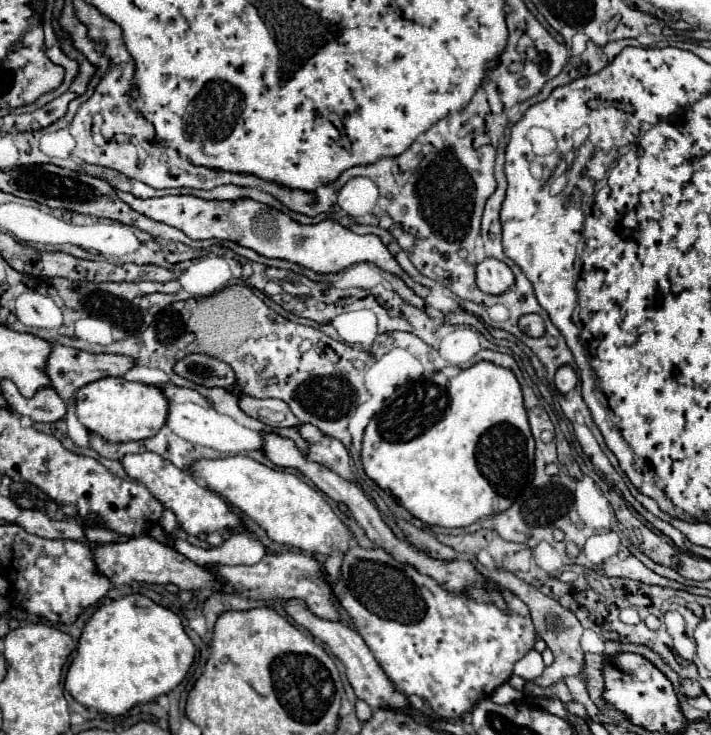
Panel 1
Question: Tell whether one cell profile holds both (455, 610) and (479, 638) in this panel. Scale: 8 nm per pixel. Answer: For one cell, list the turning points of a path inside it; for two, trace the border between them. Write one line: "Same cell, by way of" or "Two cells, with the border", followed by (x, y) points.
Same cell, by way of (456, 610)

